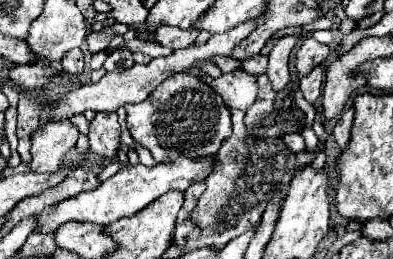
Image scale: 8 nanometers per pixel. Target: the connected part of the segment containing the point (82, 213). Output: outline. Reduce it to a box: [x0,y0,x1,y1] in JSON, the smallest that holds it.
[38,156,216,232]

